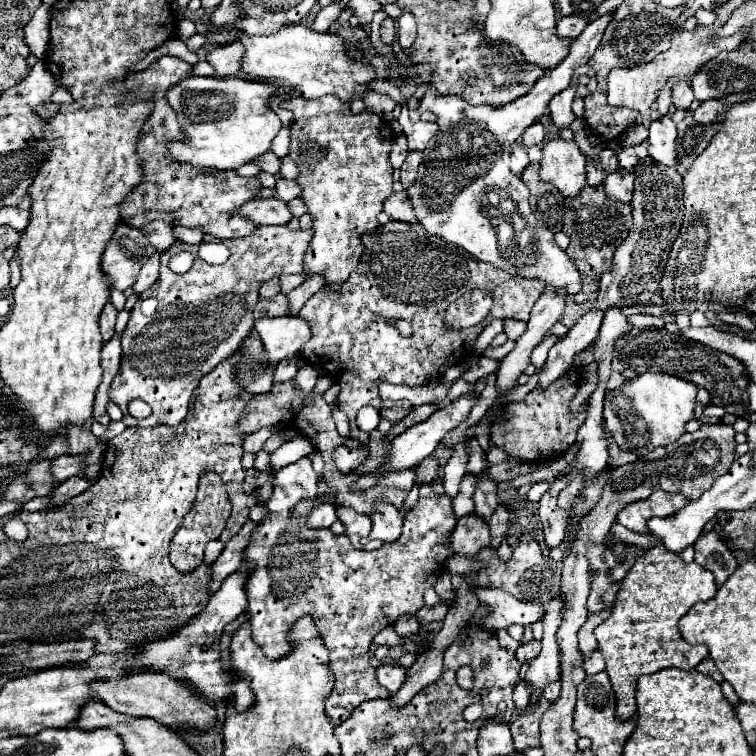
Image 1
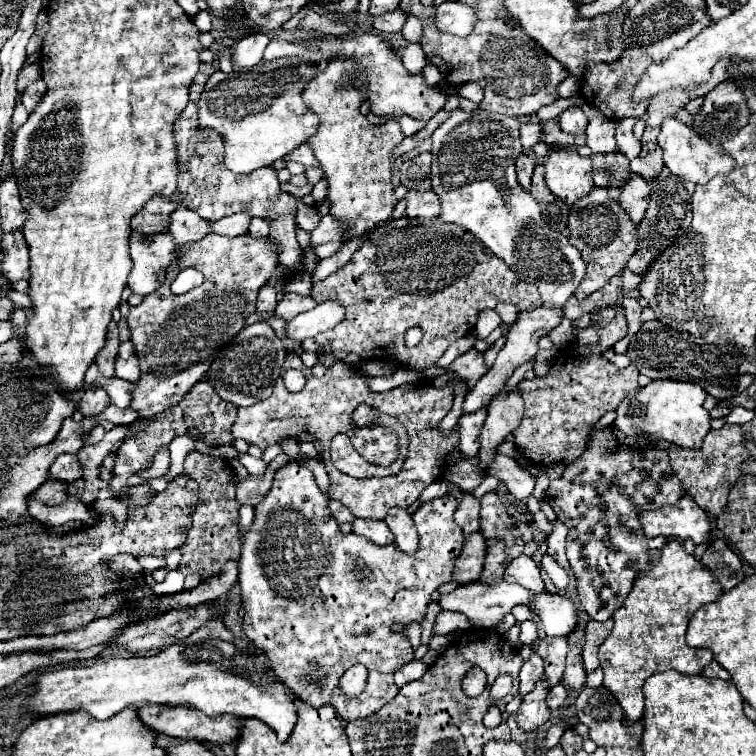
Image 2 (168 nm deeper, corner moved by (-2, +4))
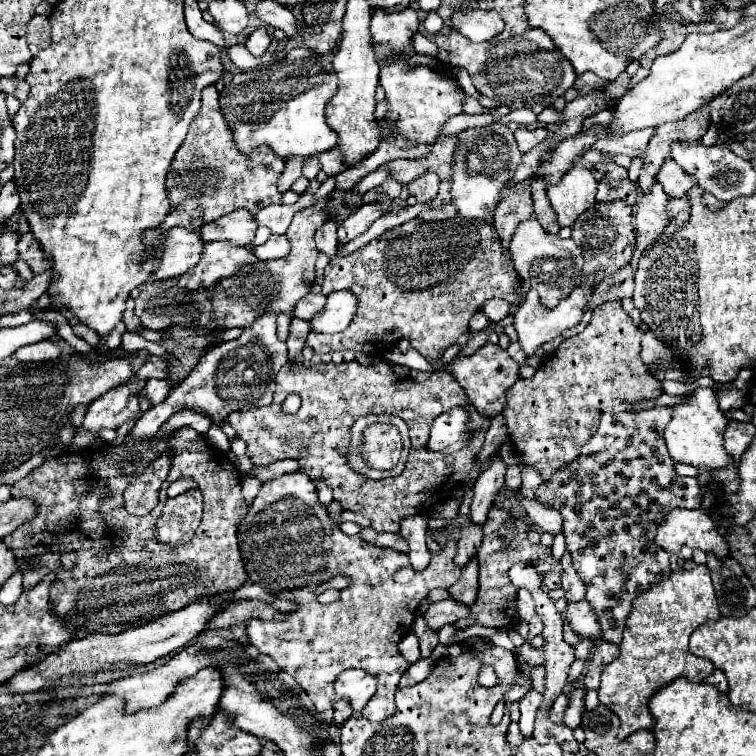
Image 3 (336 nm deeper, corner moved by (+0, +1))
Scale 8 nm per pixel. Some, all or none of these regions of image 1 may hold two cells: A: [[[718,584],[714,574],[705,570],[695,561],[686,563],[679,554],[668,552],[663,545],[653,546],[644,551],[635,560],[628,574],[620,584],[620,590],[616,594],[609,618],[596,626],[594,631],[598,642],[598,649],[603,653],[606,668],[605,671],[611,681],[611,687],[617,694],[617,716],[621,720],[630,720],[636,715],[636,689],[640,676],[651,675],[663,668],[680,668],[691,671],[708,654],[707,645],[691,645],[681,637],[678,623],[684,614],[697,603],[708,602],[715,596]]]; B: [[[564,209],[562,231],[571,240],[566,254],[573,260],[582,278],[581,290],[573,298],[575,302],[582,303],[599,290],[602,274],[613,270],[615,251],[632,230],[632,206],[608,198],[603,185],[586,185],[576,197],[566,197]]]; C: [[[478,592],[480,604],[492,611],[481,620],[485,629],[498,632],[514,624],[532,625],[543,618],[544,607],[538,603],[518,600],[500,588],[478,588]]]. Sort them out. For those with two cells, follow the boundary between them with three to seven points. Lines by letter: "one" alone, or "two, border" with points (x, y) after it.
A: one
B: one
C: one

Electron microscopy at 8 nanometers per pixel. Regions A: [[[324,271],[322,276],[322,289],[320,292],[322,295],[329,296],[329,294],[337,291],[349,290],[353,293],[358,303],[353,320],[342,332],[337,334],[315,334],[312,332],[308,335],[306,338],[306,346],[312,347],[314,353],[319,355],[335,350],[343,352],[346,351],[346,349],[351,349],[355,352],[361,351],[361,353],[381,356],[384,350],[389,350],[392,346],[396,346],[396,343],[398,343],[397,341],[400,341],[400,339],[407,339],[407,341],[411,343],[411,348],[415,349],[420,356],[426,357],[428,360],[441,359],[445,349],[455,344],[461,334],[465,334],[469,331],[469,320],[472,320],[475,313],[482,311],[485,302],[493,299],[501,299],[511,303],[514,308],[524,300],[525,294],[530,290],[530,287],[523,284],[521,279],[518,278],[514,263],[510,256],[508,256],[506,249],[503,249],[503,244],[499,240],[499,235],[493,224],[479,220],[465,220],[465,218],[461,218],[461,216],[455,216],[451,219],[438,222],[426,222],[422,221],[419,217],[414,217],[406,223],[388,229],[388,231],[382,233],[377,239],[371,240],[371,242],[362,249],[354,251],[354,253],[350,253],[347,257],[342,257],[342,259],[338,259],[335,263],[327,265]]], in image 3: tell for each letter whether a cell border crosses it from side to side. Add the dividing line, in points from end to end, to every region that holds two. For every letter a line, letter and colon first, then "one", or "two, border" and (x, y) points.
A: one

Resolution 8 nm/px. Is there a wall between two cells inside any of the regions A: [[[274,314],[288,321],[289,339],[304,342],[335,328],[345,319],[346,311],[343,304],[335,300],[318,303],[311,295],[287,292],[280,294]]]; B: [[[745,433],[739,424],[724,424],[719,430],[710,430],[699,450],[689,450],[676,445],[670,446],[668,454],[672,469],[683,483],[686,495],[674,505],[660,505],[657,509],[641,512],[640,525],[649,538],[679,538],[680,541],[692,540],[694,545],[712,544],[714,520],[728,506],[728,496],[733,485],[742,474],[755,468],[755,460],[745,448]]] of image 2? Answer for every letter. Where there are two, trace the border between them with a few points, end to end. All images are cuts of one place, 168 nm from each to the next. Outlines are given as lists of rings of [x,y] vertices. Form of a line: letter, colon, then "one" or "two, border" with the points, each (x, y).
A: two, border (318, 303), (311, 309), (298, 313), (288, 321)
B: two, border (686, 495), (700, 506), (713, 518)

